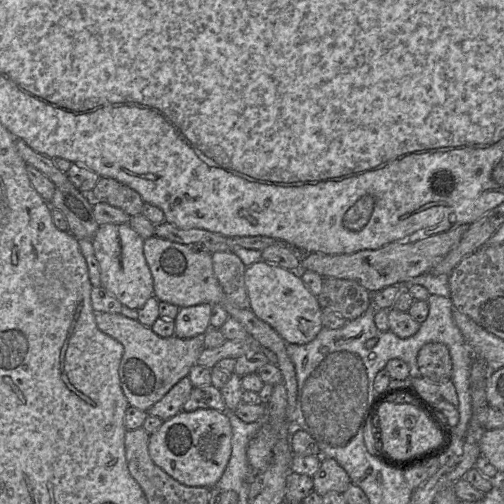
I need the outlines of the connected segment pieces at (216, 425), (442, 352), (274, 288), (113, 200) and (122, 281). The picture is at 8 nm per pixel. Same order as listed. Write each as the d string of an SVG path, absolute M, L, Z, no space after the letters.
M215 409L181 411L167 419L149 438L153 462L175 480L191 487L212 488L223 475L232 452L232 427L228 416Z
M442 343L425 344L418 352L417 365L424 379L437 384L451 380L452 360Z
M261 260L246 267L244 281L250 300L249 308L259 319L269 324L286 344L307 344L323 328L322 308L317 296L301 279L300 272Z
M100 177L89 196L93 202L107 203L130 217L141 214L144 204L135 190L109 177Z
M127 224L100 225L92 238L94 254L99 264L101 287L122 305L140 309L153 296L153 278L143 253L144 239Z

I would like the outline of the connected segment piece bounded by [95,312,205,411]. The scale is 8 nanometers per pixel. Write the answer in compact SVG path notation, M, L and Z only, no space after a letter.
M95 313L98 328L124 347L119 366L121 388L129 406L148 411L197 364L204 347L204 334L192 338L160 337L151 327L119 314Z

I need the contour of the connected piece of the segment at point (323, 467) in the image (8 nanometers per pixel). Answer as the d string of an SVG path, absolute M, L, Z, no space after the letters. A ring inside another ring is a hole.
M322 458L312 477L313 490L323 496L328 492L343 493L351 484L346 471L332 458Z

